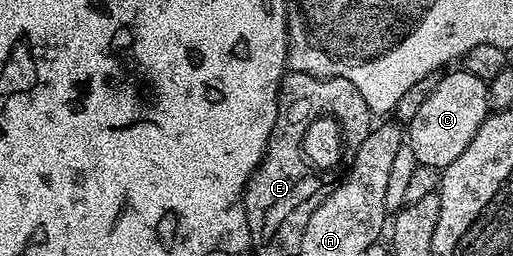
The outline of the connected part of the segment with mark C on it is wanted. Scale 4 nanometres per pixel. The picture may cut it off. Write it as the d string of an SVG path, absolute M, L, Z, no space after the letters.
M461 70L449 72L439 79L436 90L424 98L424 106L416 110L416 118L412 118L408 125L412 154L416 154L419 164L437 170L447 168L460 158L460 154L464 154L464 150L468 150L468 142L476 138L476 130L480 130L491 111L490 100L486 96L487 81Z

